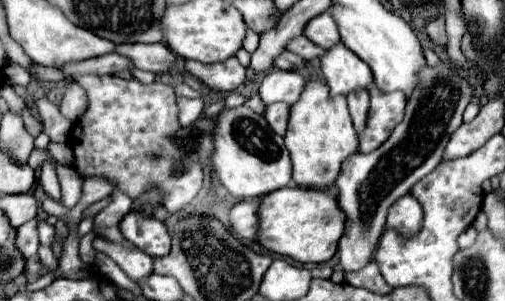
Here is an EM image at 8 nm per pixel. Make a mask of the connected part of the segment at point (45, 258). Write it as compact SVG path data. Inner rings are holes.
M41 245L39 247L39 257L41 257L41 263L49 267L49 271L57 269L57 259L53 257L53 251L49 249L49 245Z

